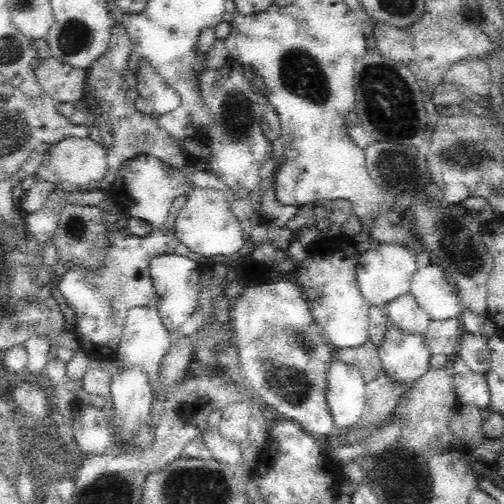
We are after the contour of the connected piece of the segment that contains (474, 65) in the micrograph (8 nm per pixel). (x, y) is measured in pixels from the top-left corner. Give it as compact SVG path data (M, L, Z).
M470 58L452 65L444 74L443 80L455 86L462 84L473 92L475 99L486 100L491 92L490 67L484 60Z

